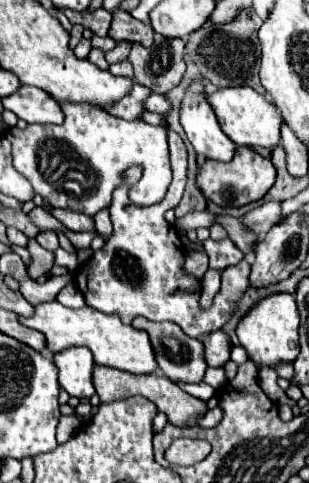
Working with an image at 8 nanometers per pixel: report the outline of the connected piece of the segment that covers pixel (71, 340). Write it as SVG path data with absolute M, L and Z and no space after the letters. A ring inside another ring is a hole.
M52 301L36 305L34 315L20 317L20 321L30 329L40 331L46 337L46 349L50 349L52 353L82 345L92 351L96 365L106 365L128 373L154 373L158 367L154 361L154 351L148 341L148 335L134 329L132 325L124 325L118 315L108 315L102 311L94 311L90 307L68 309L58 301Z

